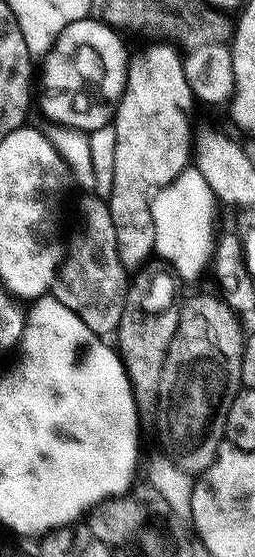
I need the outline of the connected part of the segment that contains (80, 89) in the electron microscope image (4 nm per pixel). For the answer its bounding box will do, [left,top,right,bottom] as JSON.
[42,16,129,131]

